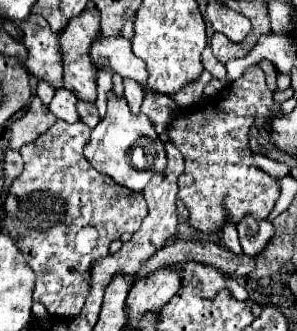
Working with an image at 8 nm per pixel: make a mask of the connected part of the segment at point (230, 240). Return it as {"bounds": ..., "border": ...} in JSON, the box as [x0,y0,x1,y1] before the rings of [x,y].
{"bounds":[222,223,242,255],"border":[[[232,223],[224,225],[224,229],[222,229],[222,241],[224,241],[224,245],[232,253],[236,253],[236,255],[242,253],[242,247],[240,247],[240,241],[238,241],[238,231],[236,231],[236,227]]]}

